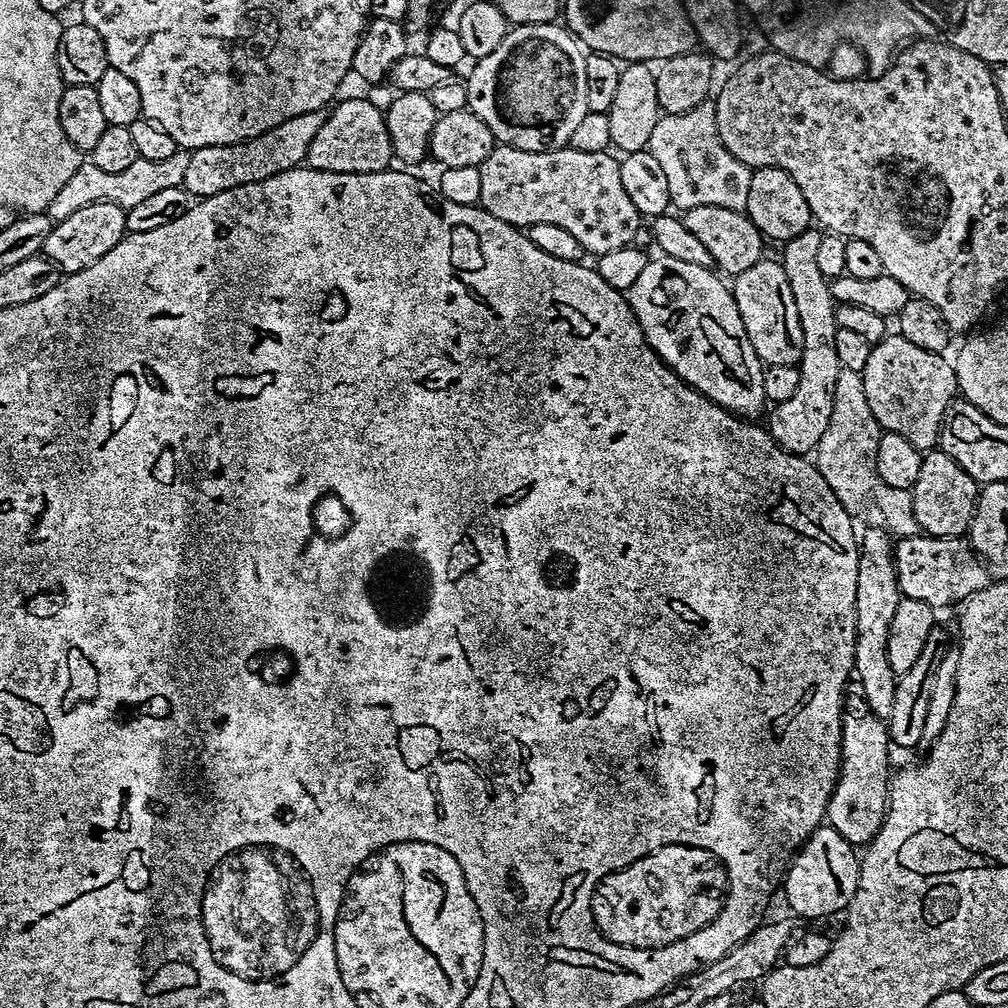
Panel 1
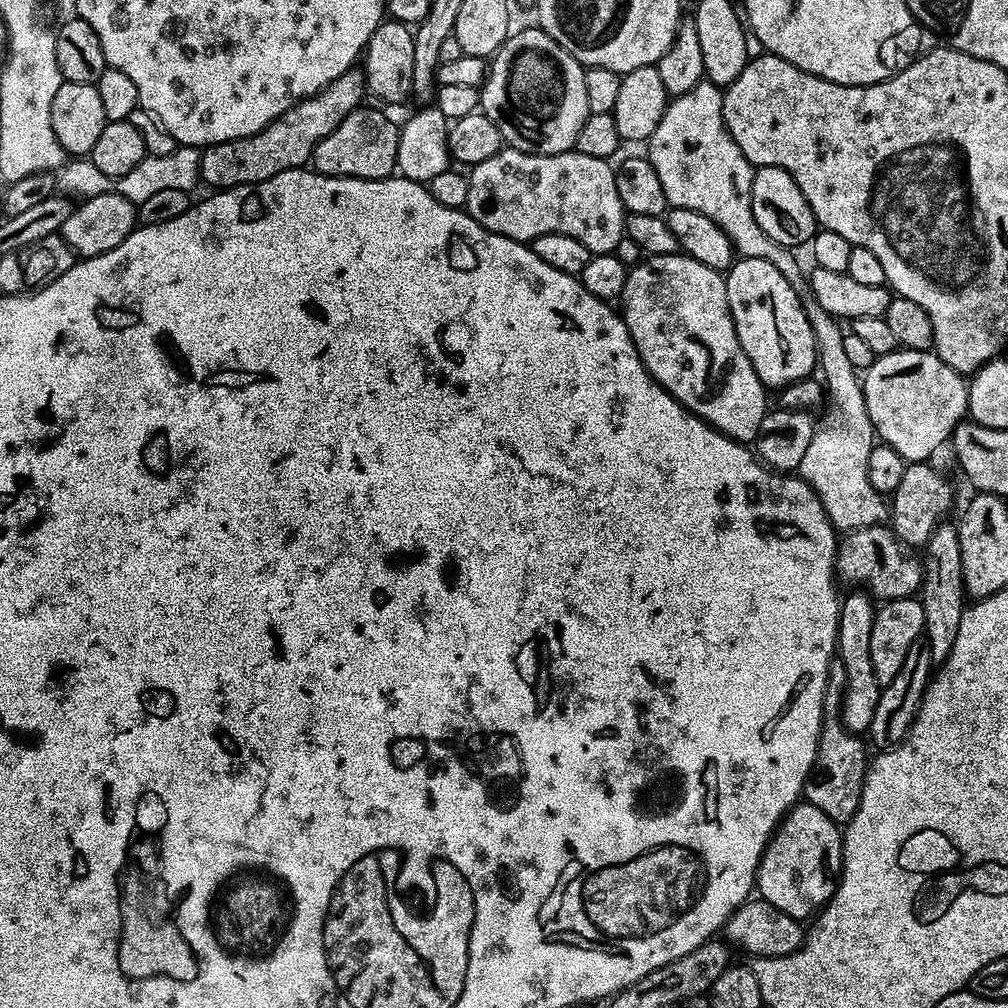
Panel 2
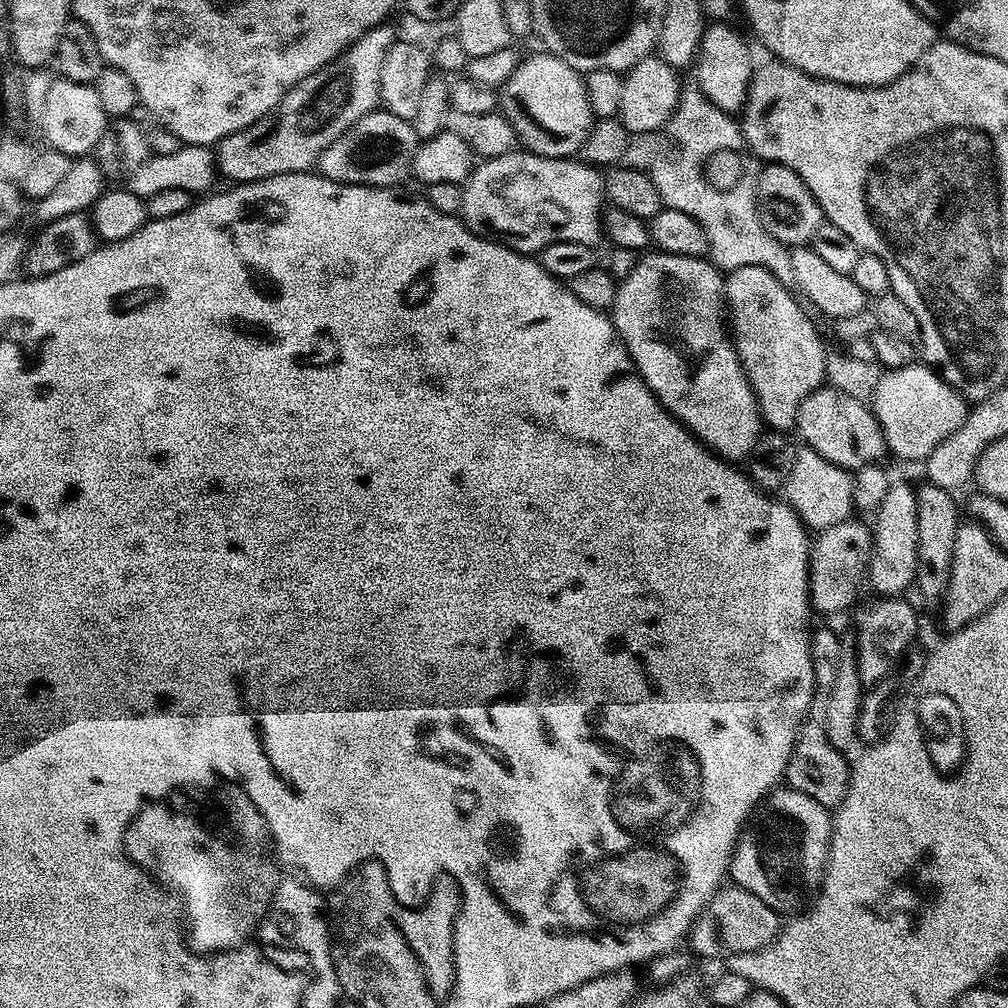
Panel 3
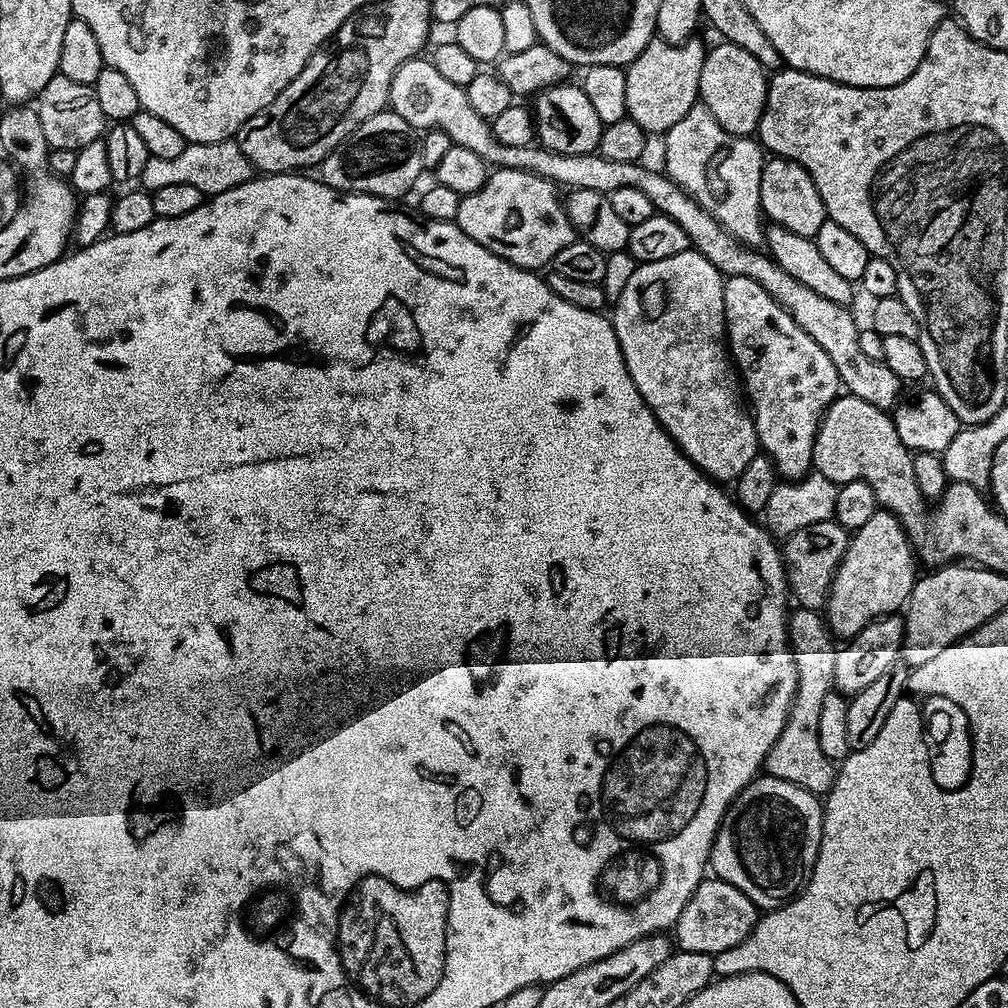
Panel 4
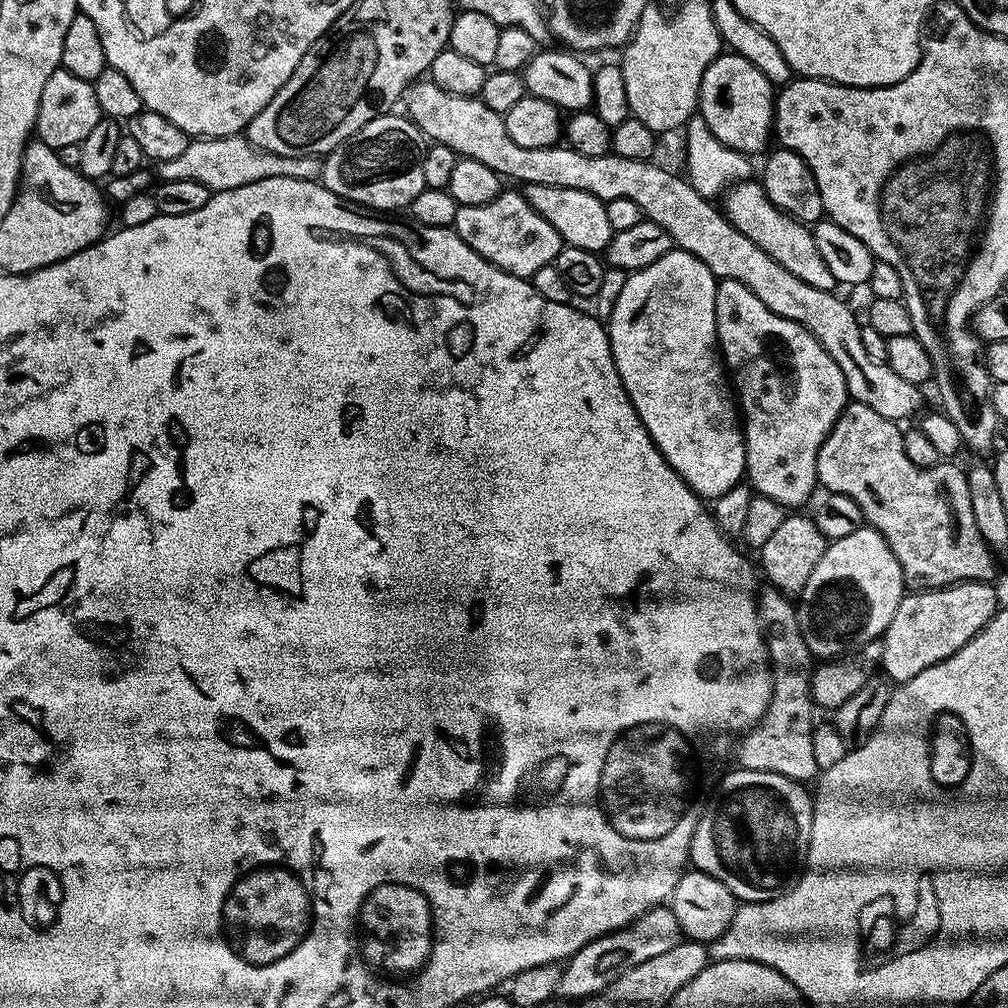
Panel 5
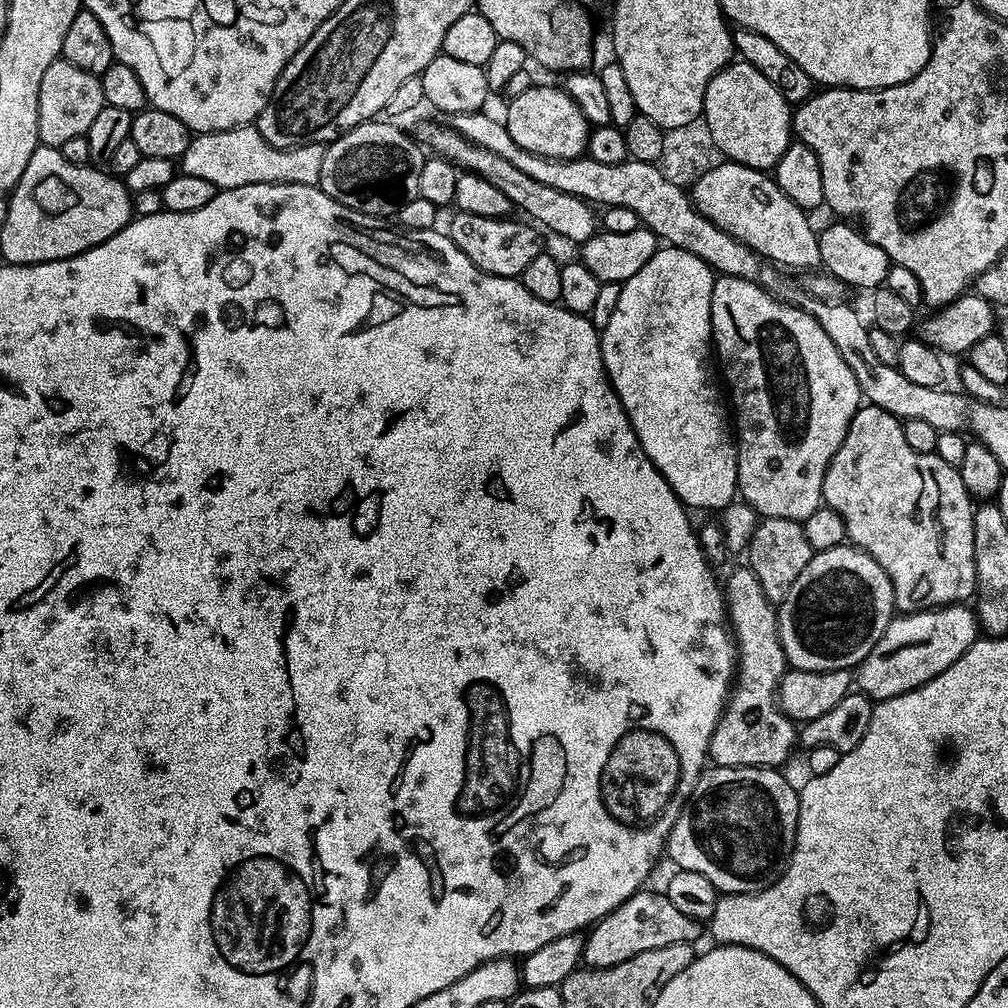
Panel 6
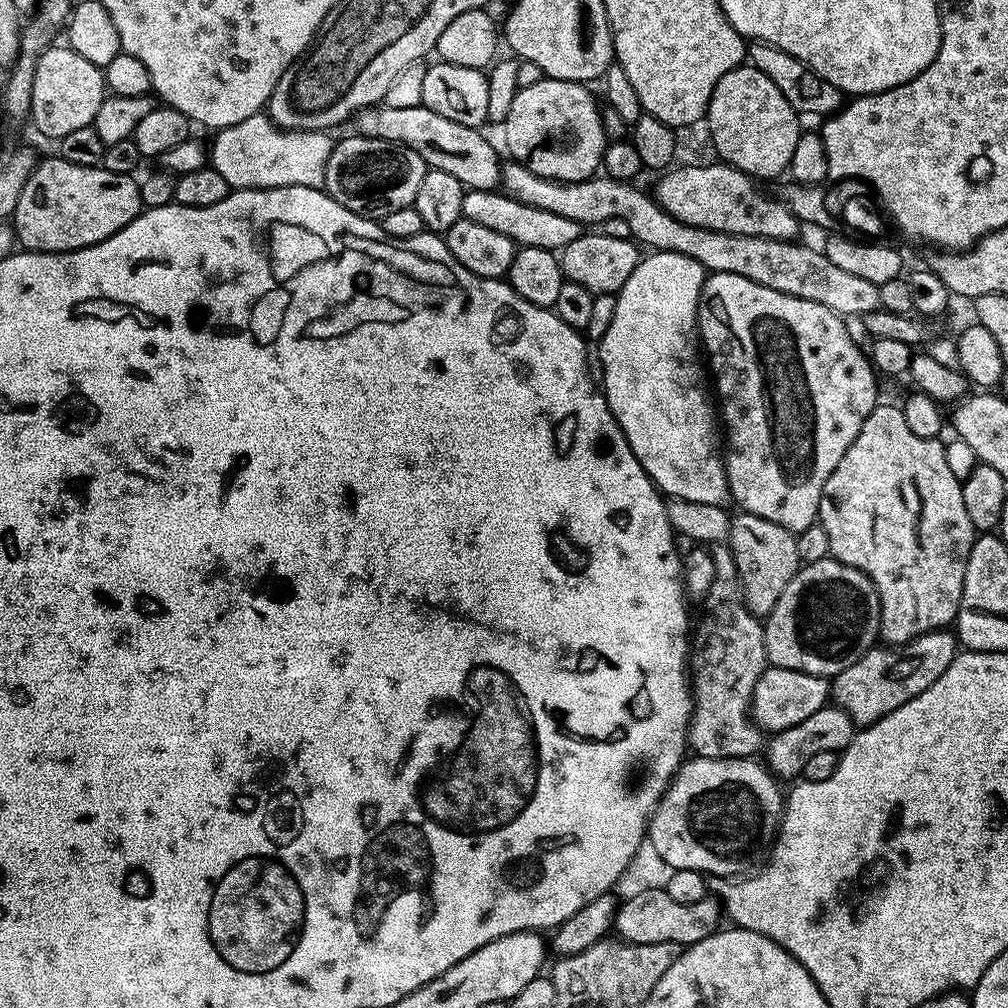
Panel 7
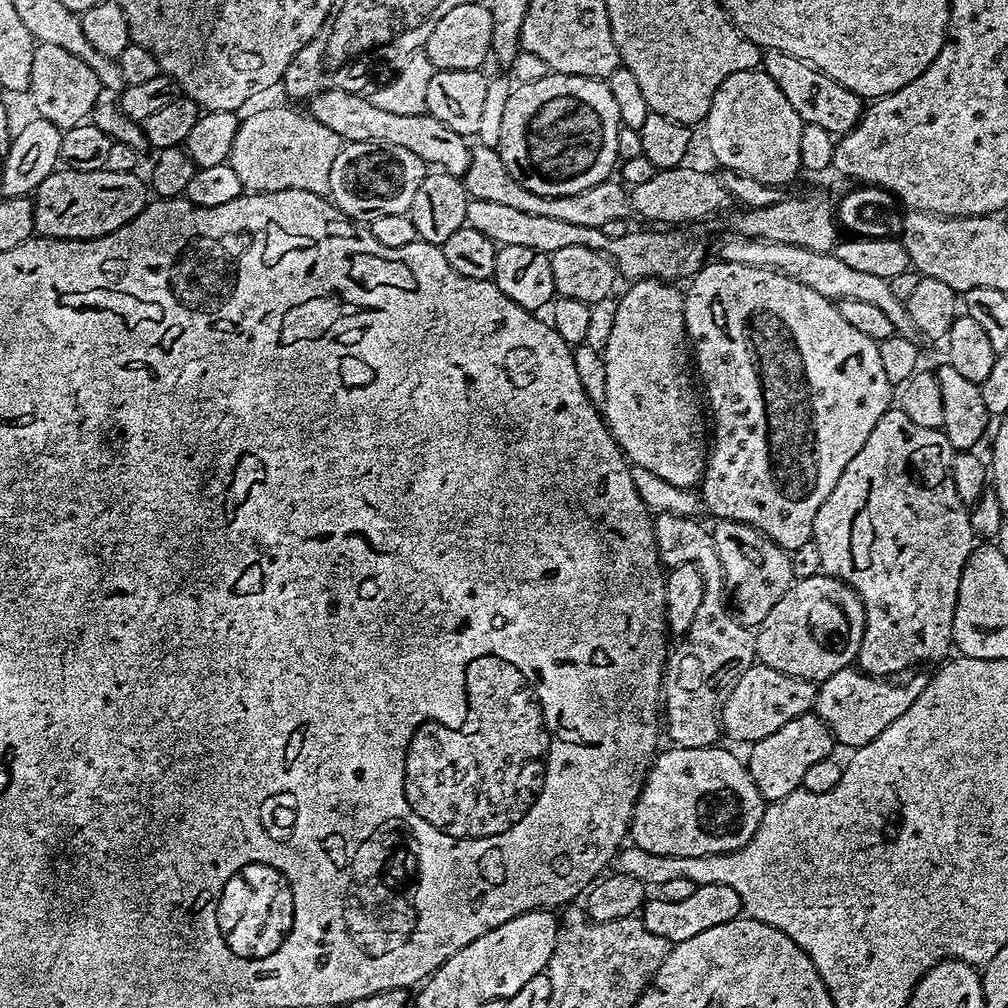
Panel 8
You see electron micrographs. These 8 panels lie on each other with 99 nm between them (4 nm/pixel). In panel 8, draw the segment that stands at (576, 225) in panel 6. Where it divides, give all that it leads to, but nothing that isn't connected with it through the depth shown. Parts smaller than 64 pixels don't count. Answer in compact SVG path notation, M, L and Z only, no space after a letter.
M342 90L320 92L312 97L310 107L310 115L322 126L330 126L341 141L391 142L393 146L406 146L406 150L410 150L410 154L418 154L425 165L435 166L451 176L463 177L470 166L472 148L469 141L433 116L394 114L392 110L382 110L367 95Z

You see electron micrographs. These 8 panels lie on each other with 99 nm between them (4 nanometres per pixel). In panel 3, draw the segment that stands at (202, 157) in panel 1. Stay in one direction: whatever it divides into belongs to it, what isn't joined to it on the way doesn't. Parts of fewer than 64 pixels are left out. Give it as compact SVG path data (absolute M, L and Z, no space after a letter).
M377 26L366 34L362 34L336 59L319 68L314 74L302 78L302 82L294 85L287 94L258 122L230 134L215 145L216 170L221 177L232 180L236 184L249 184L255 180L265 180L278 174L306 172L317 167L322 150L334 142L334 138L342 138L358 118L377 111L380 104L380 75L382 62L386 62L386 54L394 43L394 35L388 26Z

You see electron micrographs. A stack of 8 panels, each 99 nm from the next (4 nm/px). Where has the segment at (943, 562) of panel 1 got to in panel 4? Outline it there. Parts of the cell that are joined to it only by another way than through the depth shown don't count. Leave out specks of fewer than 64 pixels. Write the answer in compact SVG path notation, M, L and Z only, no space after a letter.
M831 519L814 522L814 526L802 526L802 530L794 530L794 534L790 534L783 541L782 559L786 588L791 599L793 596L797 600L795 603L799 607L823 609L834 574L848 549L849 539L849 529Z

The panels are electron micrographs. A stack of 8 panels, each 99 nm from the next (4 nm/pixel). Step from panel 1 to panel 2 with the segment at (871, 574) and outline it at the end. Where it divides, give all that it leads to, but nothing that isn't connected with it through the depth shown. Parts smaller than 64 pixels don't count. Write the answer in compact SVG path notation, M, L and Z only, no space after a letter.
M852 590L840 602L838 634L835 651L842 662L846 674L844 699L840 701L840 721L853 734L867 733L870 722L874 722L874 709L878 707L878 698L882 685L874 678L874 666L870 662L870 630L874 630L874 618L877 605L873 597L864 590Z

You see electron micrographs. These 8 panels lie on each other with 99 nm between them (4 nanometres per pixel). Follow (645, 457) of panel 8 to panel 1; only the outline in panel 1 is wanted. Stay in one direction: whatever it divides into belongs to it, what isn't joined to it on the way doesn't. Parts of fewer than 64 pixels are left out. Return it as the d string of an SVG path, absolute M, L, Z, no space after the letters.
M657 255L649 259L646 270L638 274L634 286L628 288L626 295L630 310L634 310L642 326L646 342L658 354L658 358L662 358L667 368L682 382L703 394L711 404L722 406L733 416L752 418L755 417L752 416L755 412L763 413L766 408L762 390L765 365L760 363L758 354L754 354L750 338L746 338L746 326L742 326L742 314L738 314L731 287L723 282L725 283L712 268L694 266L690 262L678 262L678 258Z

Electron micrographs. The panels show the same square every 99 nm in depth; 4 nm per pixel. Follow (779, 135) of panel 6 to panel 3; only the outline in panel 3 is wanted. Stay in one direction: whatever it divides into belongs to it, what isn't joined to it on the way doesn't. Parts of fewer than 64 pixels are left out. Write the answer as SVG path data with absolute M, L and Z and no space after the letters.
M712 22L705 27L700 50L696 53L694 80L700 86L702 94L718 110L736 114L743 109L748 97L754 63L752 64L752 56L748 53L747 42L730 25L728 22Z

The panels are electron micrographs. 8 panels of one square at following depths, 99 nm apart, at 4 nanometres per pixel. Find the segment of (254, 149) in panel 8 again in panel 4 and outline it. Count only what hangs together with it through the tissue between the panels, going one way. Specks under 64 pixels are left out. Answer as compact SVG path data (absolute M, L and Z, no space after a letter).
M230 139L222 142L206 142L205 144L185 143L182 154L178 154L178 158L149 156L140 175L139 183L151 193L154 190L162 190L162 186L186 182L186 186L194 186L198 191L203 192L205 197L211 198L234 186L246 183L253 179L253 176L252 163L246 158L246 154L242 154L235 139Z

